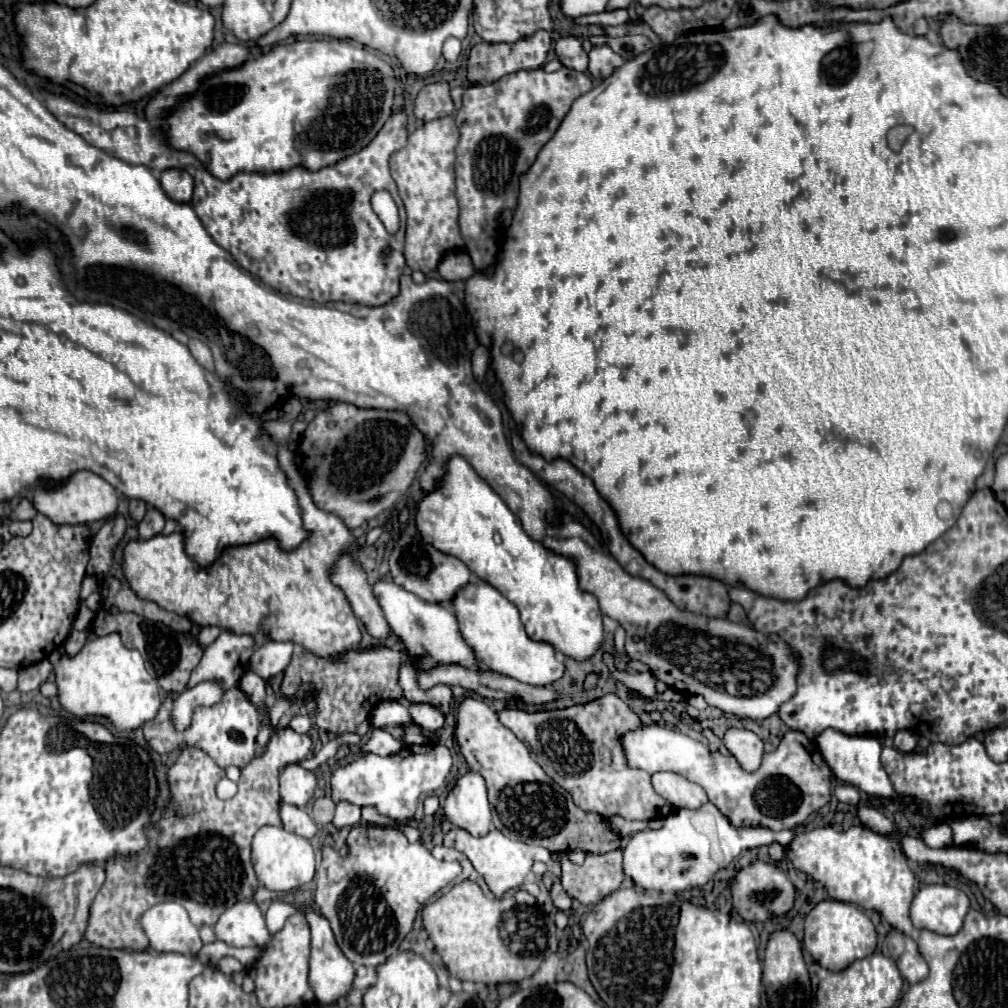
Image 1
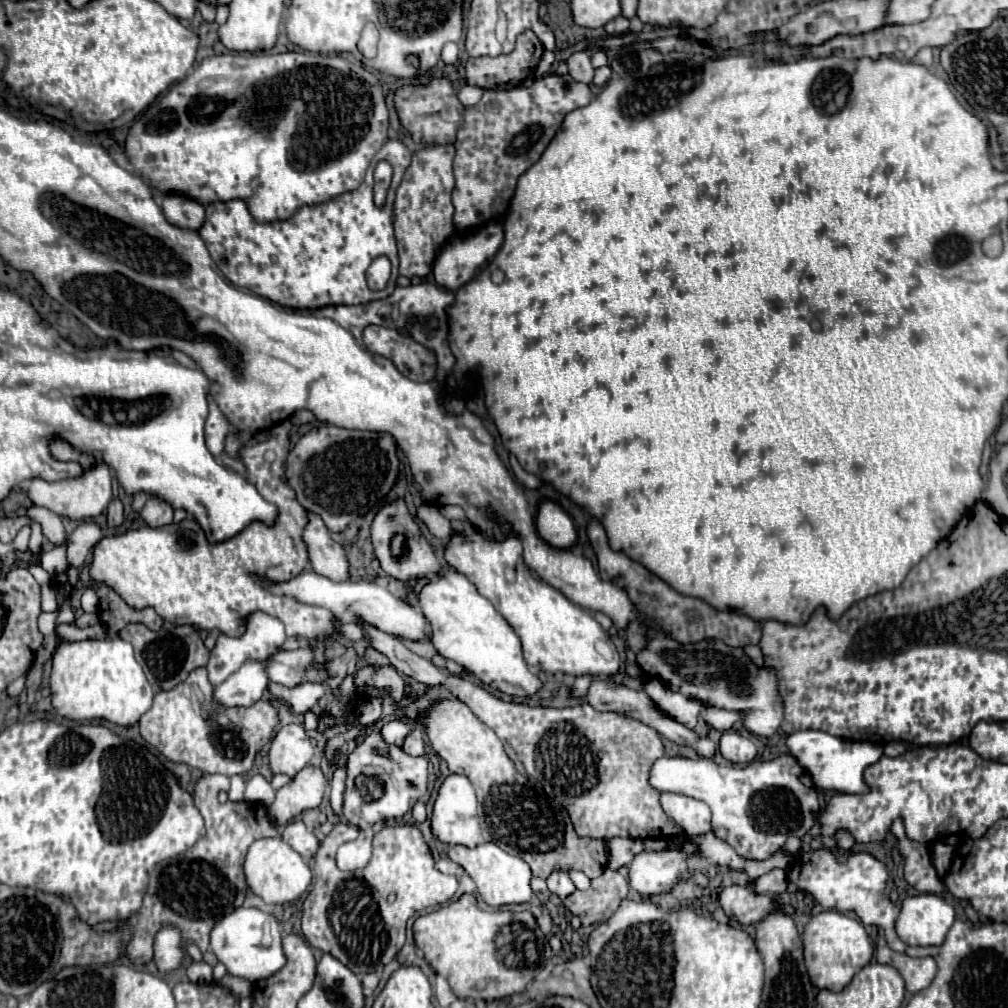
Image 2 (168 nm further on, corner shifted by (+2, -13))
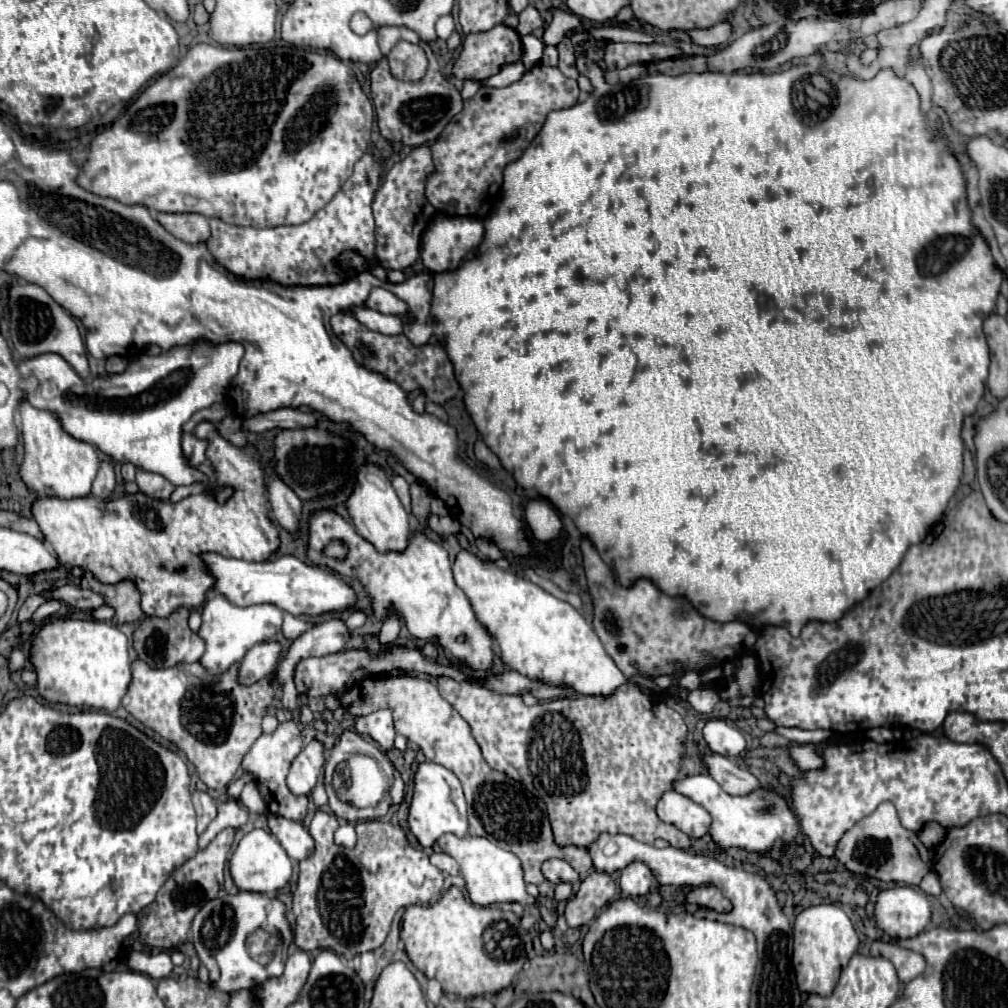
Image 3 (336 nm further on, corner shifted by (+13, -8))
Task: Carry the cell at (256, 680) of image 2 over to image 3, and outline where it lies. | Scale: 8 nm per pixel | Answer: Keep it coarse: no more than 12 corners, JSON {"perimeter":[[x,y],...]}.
{"perimeter":[[283,643],[255,645],[239,667],[241,683],[269,677],[281,659]]}

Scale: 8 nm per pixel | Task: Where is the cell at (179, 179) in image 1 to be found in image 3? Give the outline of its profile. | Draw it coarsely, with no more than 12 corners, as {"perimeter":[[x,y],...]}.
{"perimeter":[[157,213],[169,233],[191,245],[211,237],[199,213]]}

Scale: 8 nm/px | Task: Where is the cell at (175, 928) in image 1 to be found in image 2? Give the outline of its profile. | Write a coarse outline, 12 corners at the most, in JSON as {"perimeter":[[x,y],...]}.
{"perimeter":[[162,926],[154,936],[154,962],[166,974],[184,960],[178,926]]}

